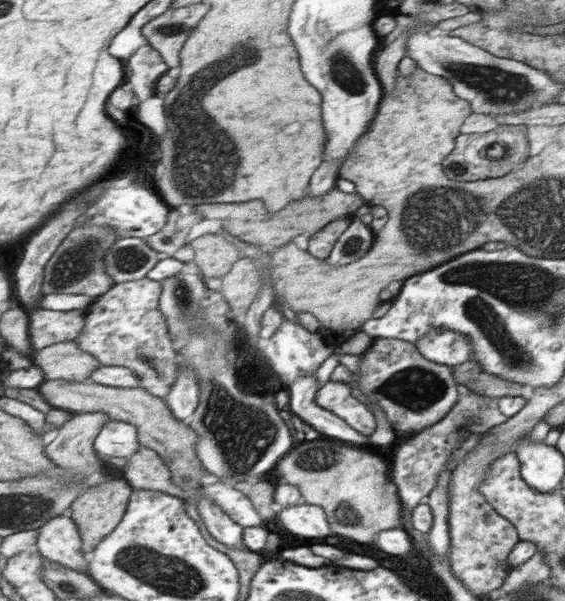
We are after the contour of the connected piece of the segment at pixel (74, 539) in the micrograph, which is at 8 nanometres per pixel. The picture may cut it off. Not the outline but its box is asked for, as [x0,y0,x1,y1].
[38,516,91,574]

